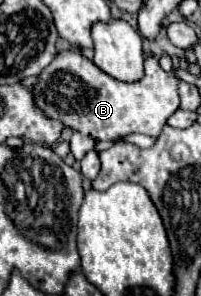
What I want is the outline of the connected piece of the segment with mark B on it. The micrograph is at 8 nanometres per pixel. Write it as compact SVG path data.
M76 50L58 52L50 66L40 72L38 84L32 86L36 104L64 126L98 140L118 140L128 132L160 136L166 120L178 110L178 78L164 72L156 58L146 58L144 78L138 82L120 82L102 72L94 62Z

